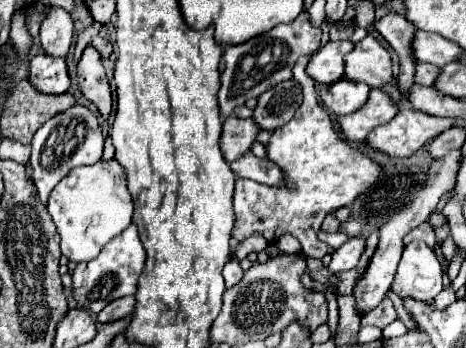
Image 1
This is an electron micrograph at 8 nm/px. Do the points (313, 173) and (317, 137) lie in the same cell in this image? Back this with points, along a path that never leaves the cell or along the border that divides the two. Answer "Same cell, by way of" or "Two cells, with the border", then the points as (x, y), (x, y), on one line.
Same cell, by way of (318, 163)

